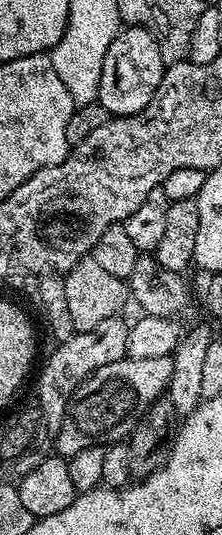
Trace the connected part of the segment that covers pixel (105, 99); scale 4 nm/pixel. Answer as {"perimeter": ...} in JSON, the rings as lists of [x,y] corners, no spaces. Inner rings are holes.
{"perimeter":[[[127,26],[118,32],[112,45],[108,45],[108,53],[104,57],[100,73],[97,102],[114,117],[140,113],[152,101],[166,69],[167,64],[162,61],[160,45],[152,37],[152,33],[143,27]]]}

